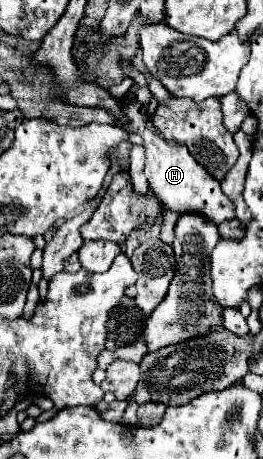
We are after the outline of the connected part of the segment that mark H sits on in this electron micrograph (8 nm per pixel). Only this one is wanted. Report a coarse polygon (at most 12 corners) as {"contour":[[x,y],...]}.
{"contour":[[120,101],[144,139],[146,177],[166,209],[220,225],[234,203],[140,103]]}

